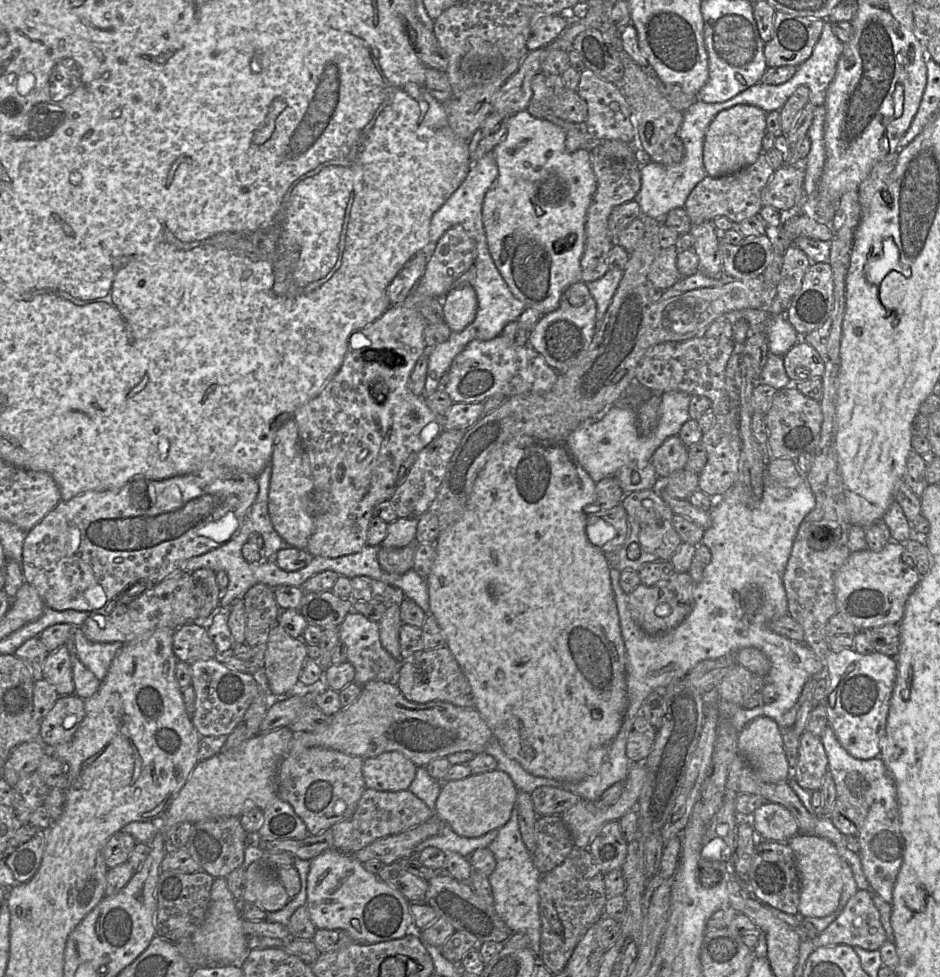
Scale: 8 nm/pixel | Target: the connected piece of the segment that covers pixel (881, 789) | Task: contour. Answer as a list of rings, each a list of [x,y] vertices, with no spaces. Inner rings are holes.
[[[828,722],[820,739],[827,755],[828,770],[835,784],[837,798],[851,804],[862,815],[857,835],[860,850],[857,854],[864,875],[875,892],[891,905],[905,848],[895,781],[880,757],[868,760],[852,757],[841,746]]]

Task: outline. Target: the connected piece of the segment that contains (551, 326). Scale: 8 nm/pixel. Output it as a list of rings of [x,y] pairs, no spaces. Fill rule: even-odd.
[[[578,281],[563,293],[559,307],[544,314],[529,334],[529,345],[558,373],[566,372],[588,349],[596,331],[596,303],[587,283]]]

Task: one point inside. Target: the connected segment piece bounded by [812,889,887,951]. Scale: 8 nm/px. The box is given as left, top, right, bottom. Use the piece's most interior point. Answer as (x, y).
(859, 924)

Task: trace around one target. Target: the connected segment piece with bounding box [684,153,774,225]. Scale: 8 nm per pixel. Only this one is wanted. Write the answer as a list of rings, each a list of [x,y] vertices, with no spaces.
[[[761,153],[753,164],[736,173],[721,177],[707,175],[691,191],[684,205],[691,224],[713,222],[720,216],[725,216],[734,224],[738,224],[744,219],[757,216],[763,207],[762,191],[773,173],[774,169],[770,166],[765,154]]]

